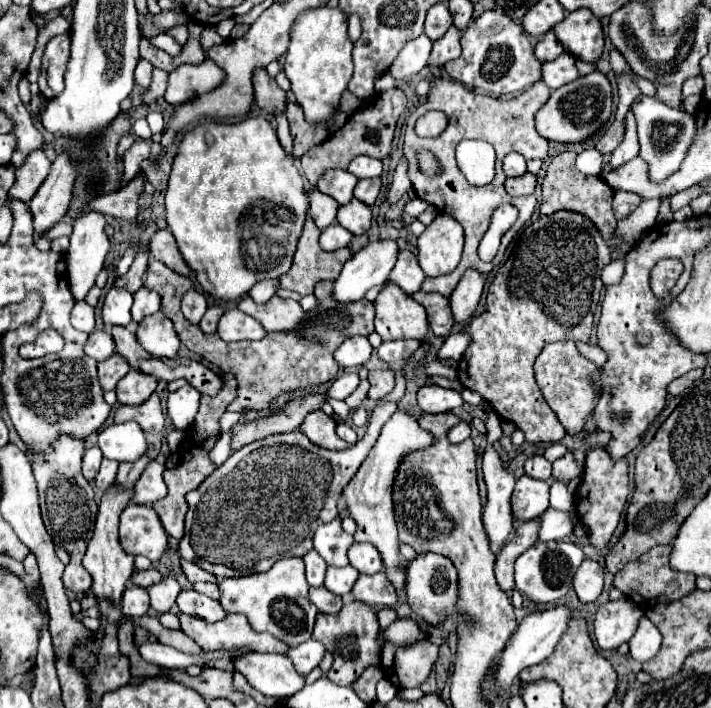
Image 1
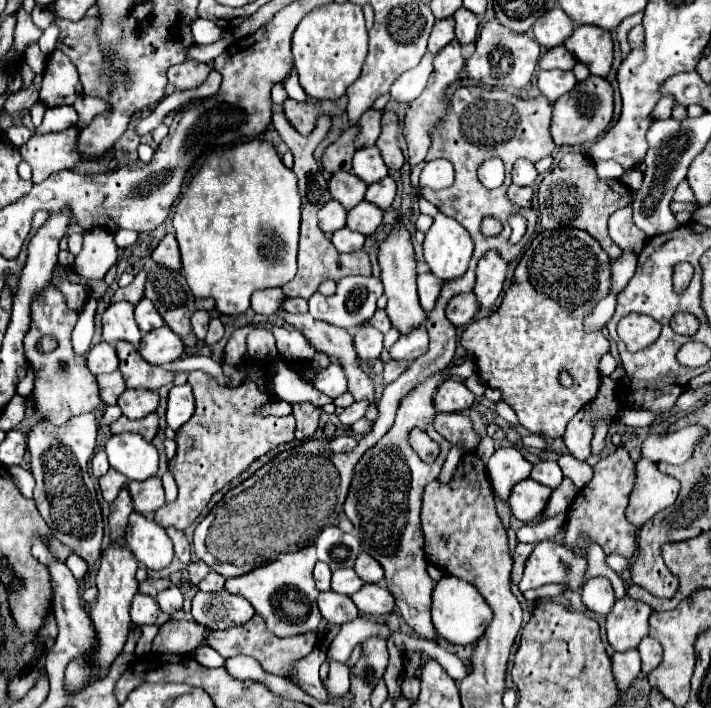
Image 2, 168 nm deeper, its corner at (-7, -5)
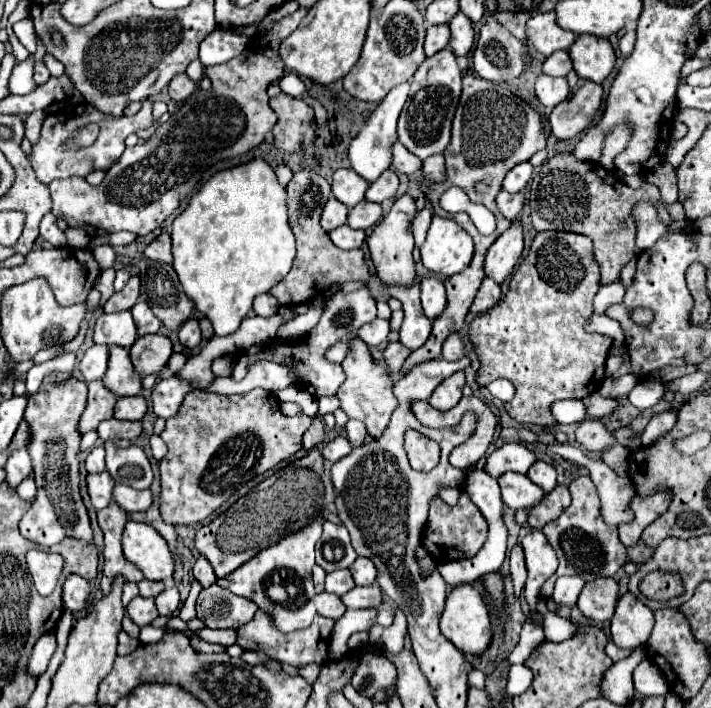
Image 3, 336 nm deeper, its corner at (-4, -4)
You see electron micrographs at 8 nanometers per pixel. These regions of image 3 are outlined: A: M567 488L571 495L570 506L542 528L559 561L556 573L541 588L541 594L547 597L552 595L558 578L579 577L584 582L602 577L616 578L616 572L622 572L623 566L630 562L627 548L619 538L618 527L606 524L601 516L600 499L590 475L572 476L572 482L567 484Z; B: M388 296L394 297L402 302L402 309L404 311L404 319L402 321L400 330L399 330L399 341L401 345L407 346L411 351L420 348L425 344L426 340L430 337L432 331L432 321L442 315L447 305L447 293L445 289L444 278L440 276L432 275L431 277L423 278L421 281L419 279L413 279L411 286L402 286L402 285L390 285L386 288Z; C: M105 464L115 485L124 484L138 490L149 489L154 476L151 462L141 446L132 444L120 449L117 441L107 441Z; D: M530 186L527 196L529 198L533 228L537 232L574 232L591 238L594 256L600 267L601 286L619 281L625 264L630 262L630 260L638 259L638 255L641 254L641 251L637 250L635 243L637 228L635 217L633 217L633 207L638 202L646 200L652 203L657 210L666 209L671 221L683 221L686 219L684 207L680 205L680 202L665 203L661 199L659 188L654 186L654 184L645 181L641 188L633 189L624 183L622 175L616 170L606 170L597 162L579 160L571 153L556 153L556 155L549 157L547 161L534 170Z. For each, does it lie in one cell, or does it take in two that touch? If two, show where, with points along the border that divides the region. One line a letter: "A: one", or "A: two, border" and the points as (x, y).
A: one
B: two, border (420, 281), (420, 305), (423, 313), (431, 321)
C: one
D: one

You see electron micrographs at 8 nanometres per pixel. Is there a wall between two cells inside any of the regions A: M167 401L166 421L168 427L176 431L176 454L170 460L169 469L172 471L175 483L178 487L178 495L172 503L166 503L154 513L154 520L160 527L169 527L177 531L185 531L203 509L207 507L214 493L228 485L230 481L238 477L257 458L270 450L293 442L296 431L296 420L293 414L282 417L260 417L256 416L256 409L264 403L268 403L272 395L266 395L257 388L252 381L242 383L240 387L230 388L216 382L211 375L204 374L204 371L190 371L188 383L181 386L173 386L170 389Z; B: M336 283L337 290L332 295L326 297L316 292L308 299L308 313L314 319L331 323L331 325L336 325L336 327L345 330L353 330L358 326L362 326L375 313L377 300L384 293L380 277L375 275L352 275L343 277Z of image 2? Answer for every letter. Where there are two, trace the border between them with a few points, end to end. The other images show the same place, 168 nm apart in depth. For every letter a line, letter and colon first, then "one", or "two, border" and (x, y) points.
A: two, border (188, 383), (190, 384), (195, 402), (194, 411), (176, 431)
B: one

